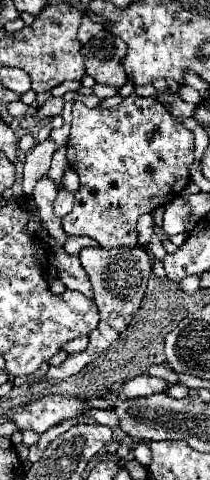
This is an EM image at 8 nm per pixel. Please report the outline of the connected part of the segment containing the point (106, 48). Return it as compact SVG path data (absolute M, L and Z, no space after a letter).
M103 30L81 46L81 54L85 60L87 76L95 78L97 84L119 88L127 82L127 76L123 74L127 46L121 38L105 34Z

